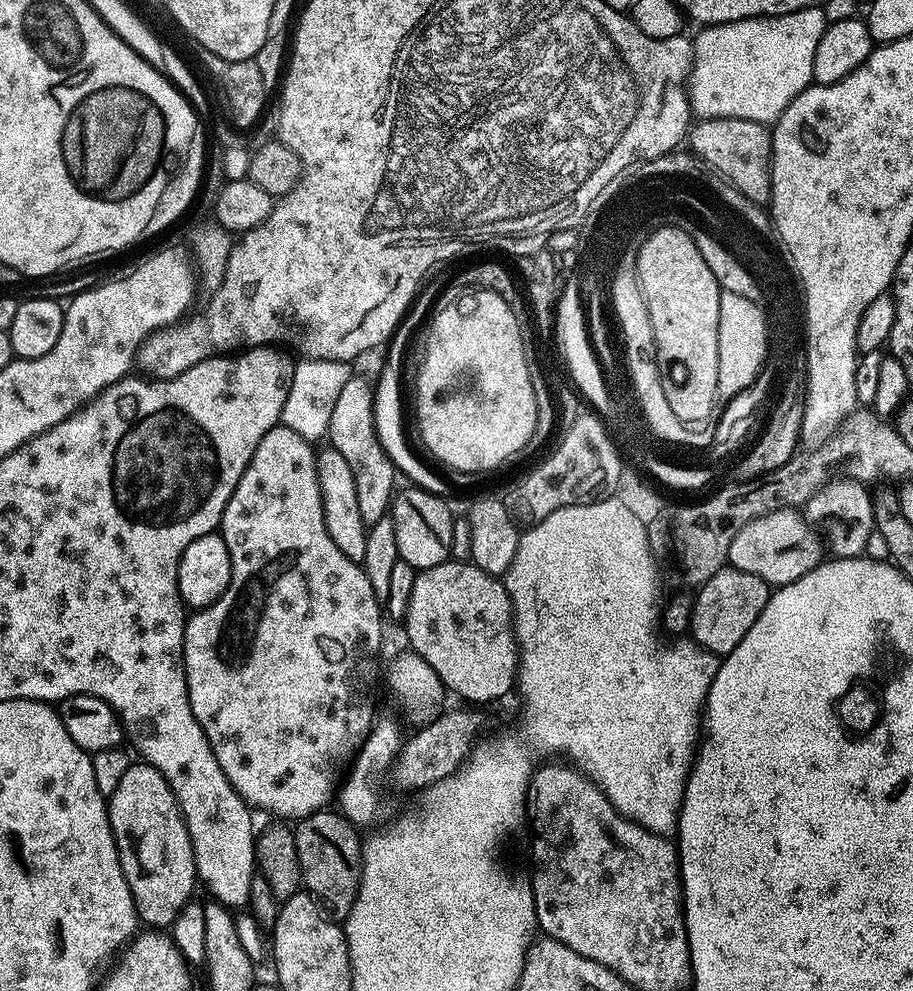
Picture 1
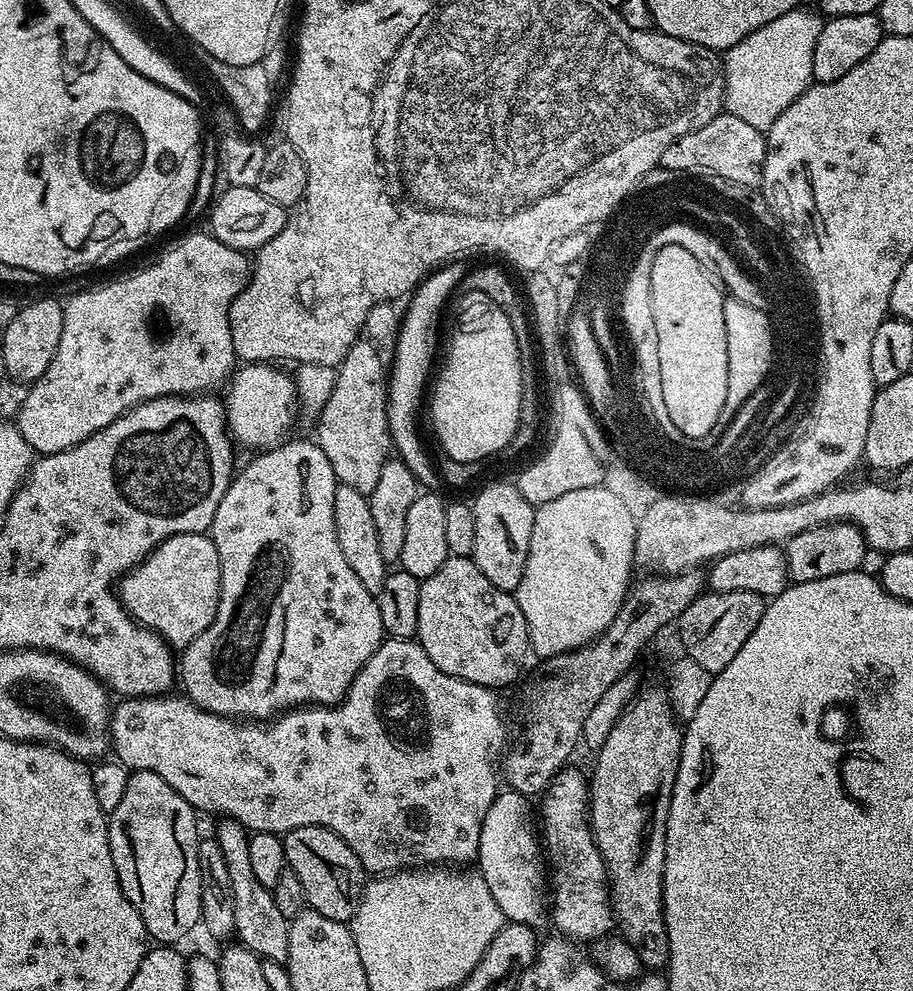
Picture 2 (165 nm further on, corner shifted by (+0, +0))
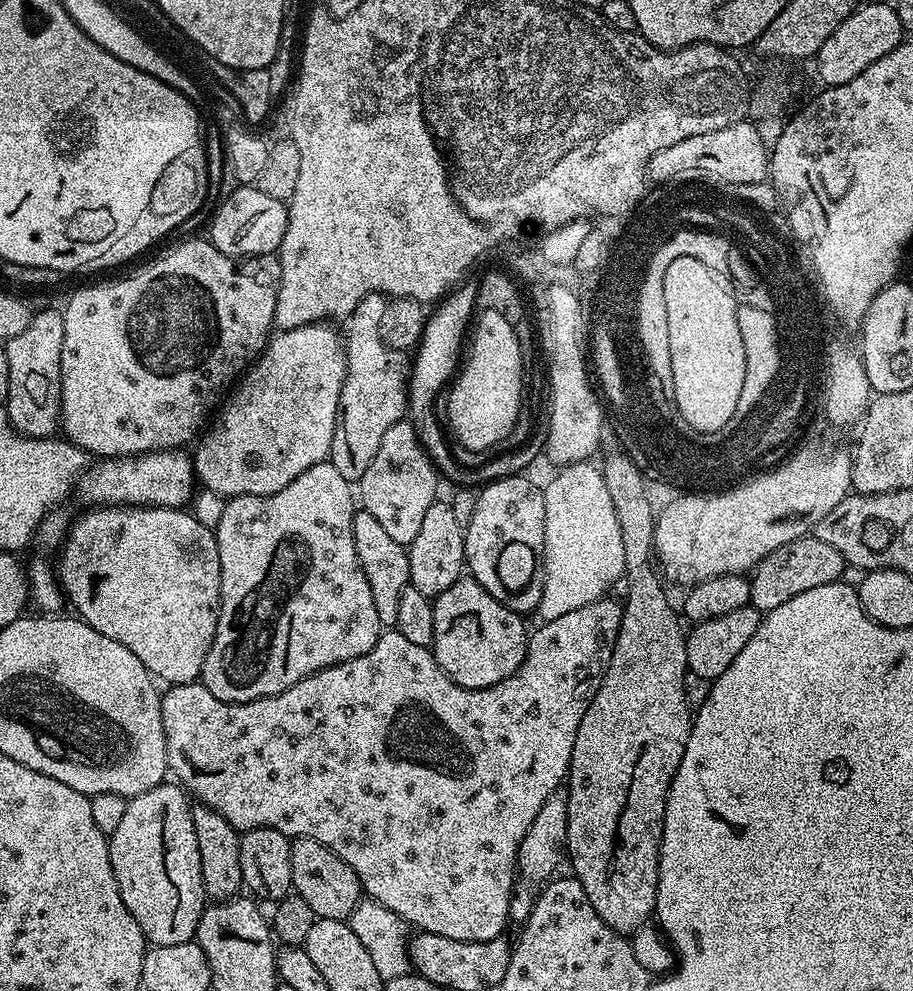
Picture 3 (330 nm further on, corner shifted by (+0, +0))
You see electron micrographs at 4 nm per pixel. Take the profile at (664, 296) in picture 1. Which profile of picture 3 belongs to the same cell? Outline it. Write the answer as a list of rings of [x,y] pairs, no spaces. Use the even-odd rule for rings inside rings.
[[[683,256],[674,258],[674,262],[666,269],[665,276],[665,304],[666,319],[670,330],[670,361],[673,366],[673,384],[674,398],[677,399],[678,410],[681,411],[682,418],[696,431],[704,433],[720,434],[732,424],[732,415],[738,406],[738,398],[742,394],[742,386],[748,381],[748,359],[746,358],[746,346],[742,342],[742,330],[738,330],[738,300],[728,293],[728,288],[723,284],[725,282],[714,270],[710,270],[704,263],[698,262],[695,258]]]

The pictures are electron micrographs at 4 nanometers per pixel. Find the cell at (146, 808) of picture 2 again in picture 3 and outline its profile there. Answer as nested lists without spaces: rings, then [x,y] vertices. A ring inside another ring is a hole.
[[[165,782],[131,797],[118,830],[114,830],[108,836],[110,866],[114,870],[122,902],[126,902],[126,910],[130,910],[134,922],[138,922],[142,930],[145,941],[152,946],[178,946],[182,942],[192,940],[206,907],[198,838],[194,838],[193,805],[188,804],[189,797],[185,789],[171,783]]]

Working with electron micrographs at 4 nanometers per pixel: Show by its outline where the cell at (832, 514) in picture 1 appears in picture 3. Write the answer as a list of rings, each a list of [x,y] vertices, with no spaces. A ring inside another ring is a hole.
[[[815,534],[800,536],[794,542],[786,542],[786,546],[778,546],[778,550],[756,565],[750,576],[751,607],[757,608],[762,614],[778,610],[778,606],[788,604],[790,598],[798,598],[798,594],[806,590],[837,583],[845,567],[842,554],[838,554],[830,542],[822,542],[822,538]]]

